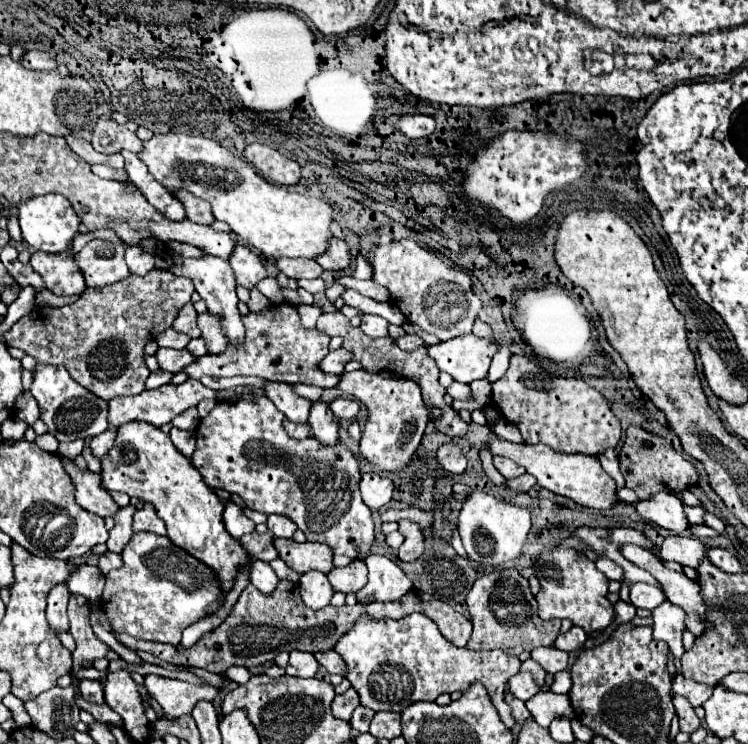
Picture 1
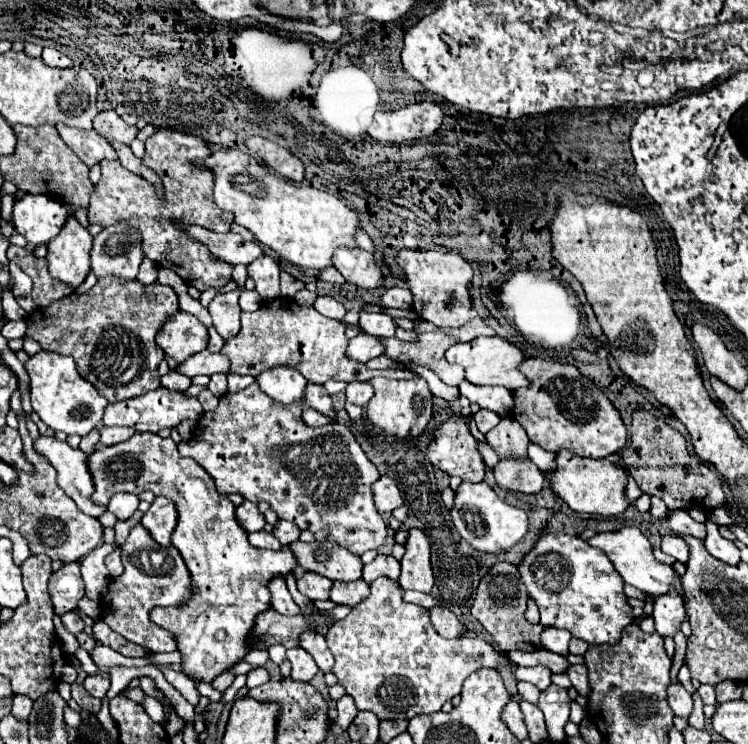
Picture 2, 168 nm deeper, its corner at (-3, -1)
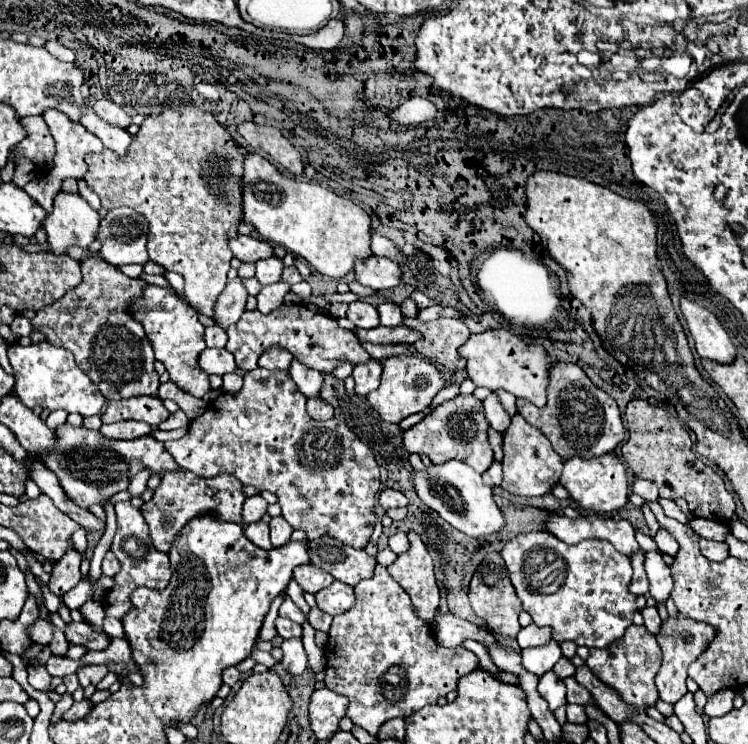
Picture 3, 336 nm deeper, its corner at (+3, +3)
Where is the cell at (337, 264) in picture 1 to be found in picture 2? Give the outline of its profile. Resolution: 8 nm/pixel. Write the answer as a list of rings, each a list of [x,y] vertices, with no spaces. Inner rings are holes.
[[[359,247],[335,251],[333,267],[345,277],[345,281],[349,281],[361,289],[383,287],[381,271],[375,265],[373,255],[359,249]]]

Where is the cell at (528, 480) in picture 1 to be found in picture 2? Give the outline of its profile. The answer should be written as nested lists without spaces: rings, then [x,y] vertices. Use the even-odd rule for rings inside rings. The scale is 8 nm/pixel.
[[[501,459],[493,469],[495,481],[501,489],[513,493],[539,493],[543,487],[543,473],[531,459]]]

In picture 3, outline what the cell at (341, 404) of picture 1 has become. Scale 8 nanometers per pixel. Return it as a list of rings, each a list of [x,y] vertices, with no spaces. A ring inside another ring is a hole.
[[[369,359],[369,363],[357,363],[353,369],[355,377],[355,393],[367,395],[379,387],[381,381],[381,363]]]

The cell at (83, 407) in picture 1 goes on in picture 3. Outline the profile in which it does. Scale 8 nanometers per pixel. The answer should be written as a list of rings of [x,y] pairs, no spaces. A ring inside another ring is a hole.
[[[13,343],[7,349],[9,363],[15,373],[15,395],[27,405],[27,407],[37,407],[41,405],[43,409],[57,411],[65,409],[67,413],[81,413],[83,417],[91,417],[101,413],[105,405],[105,397],[101,395],[99,387],[77,367],[75,357],[63,349],[55,347],[51,343],[31,343],[27,347]]]

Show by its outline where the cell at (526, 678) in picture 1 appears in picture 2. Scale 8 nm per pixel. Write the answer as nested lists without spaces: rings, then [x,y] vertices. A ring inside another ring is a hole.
[[[537,665],[537,667],[517,667],[515,671],[515,677],[517,681],[527,681],[527,683],[533,683],[539,687],[539,691],[545,691],[547,685],[551,685],[551,671],[543,665]]]

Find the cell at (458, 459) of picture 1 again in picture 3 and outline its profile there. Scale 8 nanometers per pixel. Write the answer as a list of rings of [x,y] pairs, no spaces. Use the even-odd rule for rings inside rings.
[[[457,395],[449,401],[443,401],[417,425],[403,431],[403,445],[409,453],[427,453],[433,463],[459,459],[471,465],[477,473],[485,473],[493,463],[493,451],[487,431],[489,421],[481,411],[481,401],[475,395]]]

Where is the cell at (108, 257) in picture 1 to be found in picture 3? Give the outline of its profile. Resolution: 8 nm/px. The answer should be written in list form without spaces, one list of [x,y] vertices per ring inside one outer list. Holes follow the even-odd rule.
[[[129,207],[111,209],[105,219],[101,219],[97,239],[103,243],[101,255],[107,263],[119,267],[125,263],[145,265],[147,255],[147,235],[149,223],[137,211]]]

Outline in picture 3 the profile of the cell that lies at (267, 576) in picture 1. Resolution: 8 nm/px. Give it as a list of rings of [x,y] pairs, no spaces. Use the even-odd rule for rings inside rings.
[[[285,597],[283,605],[281,605],[281,609],[279,609],[279,615],[281,615],[281,617],[287,617],[287,619],[299,623],[299,625],[307,623],[307,617],[303,615],[303,611],[301,611],[301,609],[299,609],[299,607],[289,599],[289,597]]]

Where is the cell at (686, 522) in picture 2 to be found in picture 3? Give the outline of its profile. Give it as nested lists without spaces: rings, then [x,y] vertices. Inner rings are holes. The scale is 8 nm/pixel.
[[[693,517],[689,525],[691,525],[691,529],[693,529],[699,537],[713,539],[713,541],[725,541],[727,535],[731,533],[731,527],[729,527],[729,525],[721,525],[721,523],[717,523],[717,521],[699,519],[699,517]]]

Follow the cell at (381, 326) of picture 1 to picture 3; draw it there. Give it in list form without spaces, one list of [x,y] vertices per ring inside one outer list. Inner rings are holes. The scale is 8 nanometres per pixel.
[[[353,301],[349,303],[347,317],[355,323],[357,329],[373,329],[379,325],[377,309],[367,301]]]

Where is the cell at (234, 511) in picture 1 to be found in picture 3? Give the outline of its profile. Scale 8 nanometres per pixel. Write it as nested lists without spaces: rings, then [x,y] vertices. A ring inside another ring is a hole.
[[[255,495],[255,497],[249,497],[243,505],[243,521],[249,525],[249,523],[255,523],[259,521],[265,513],[267,513],[267,507],[269,503],[261,497],[261,495]]]

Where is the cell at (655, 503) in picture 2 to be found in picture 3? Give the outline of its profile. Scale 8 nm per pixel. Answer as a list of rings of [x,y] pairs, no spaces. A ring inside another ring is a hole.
[[[659,499],[659,505],[663,507],[665,515],[669,515],[669,517],[673,517],[673,519],[681,521],[681,523],[689,523],[691,515],[689,515],[689,513],[683,513],[683,511],[675,505],[675,501],[669,501],[669,499]]]

